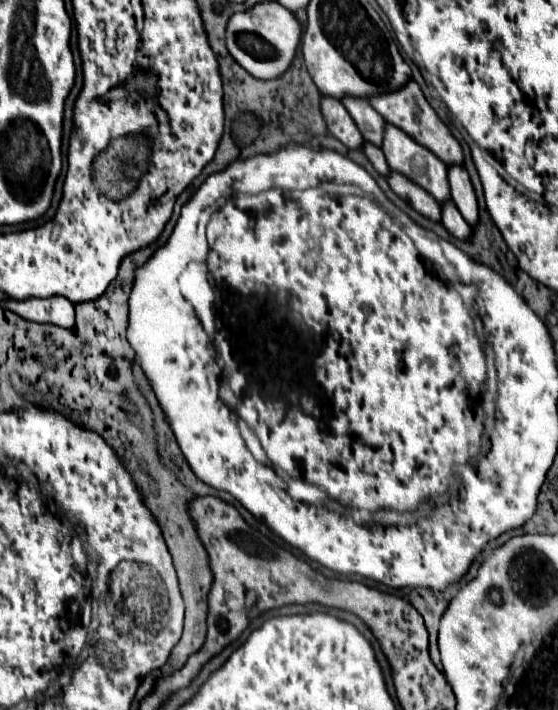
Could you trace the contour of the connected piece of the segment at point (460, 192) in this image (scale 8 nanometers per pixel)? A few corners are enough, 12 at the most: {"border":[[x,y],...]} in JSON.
{"border":[[449,168],[451,196],[471,226],[477,200],[467,170]]}

